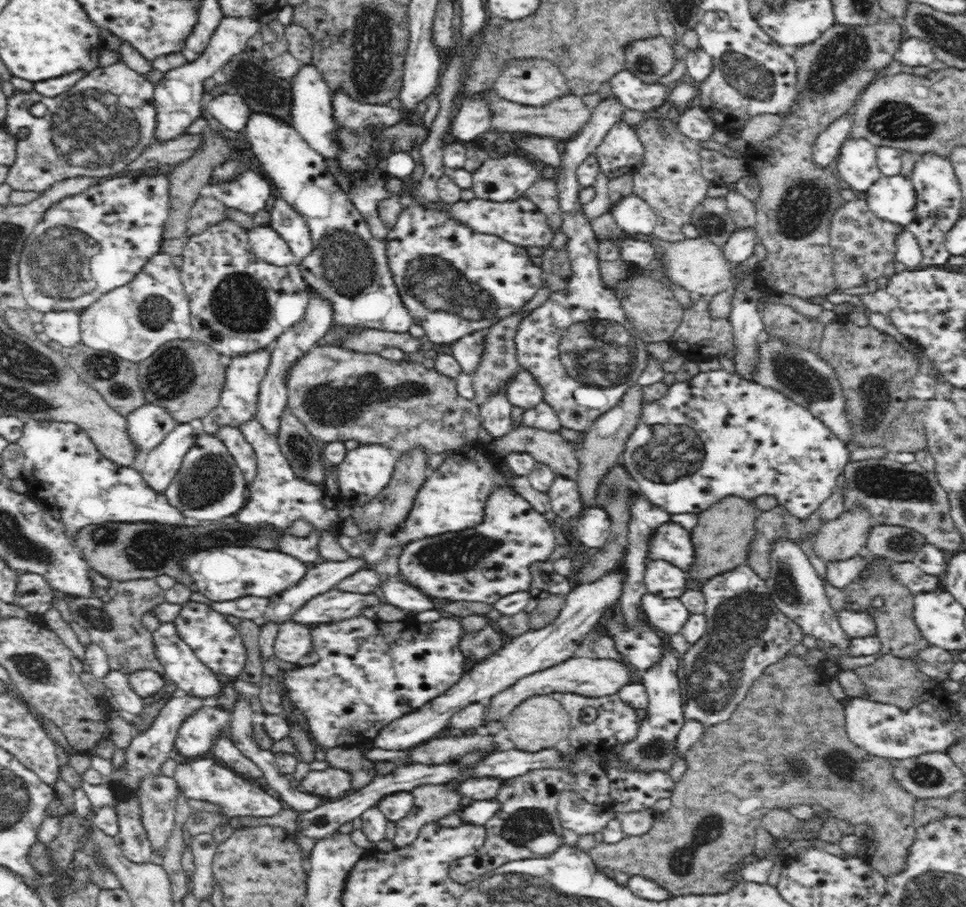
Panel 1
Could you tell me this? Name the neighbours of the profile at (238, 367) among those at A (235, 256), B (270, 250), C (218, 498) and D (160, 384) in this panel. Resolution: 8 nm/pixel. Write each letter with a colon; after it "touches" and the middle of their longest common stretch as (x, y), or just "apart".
A: touches (251, 351)
B: apart
C: touches (209, 433)
D: touches (220, 394)

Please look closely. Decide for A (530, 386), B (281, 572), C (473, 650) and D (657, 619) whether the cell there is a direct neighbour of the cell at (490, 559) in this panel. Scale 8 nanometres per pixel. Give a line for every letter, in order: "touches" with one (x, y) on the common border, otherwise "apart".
A: apart
B: apart
C: apart
D: apart

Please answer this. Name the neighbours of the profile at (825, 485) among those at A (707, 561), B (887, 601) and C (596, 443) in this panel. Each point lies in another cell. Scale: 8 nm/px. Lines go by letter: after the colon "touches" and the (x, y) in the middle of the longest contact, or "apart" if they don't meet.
A: touches (723, 498)
B: apart
C: touches (631, 433)

